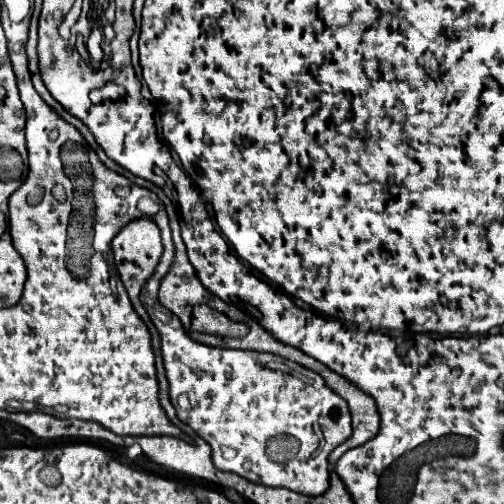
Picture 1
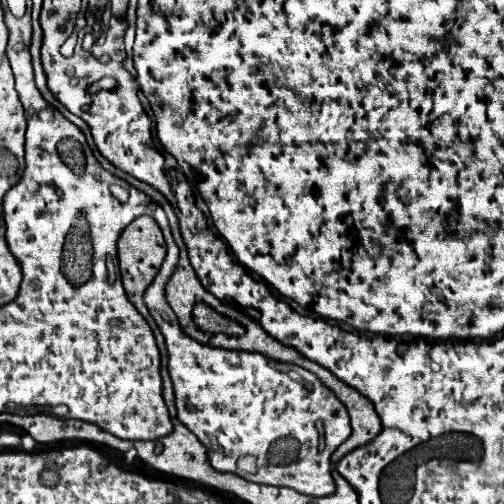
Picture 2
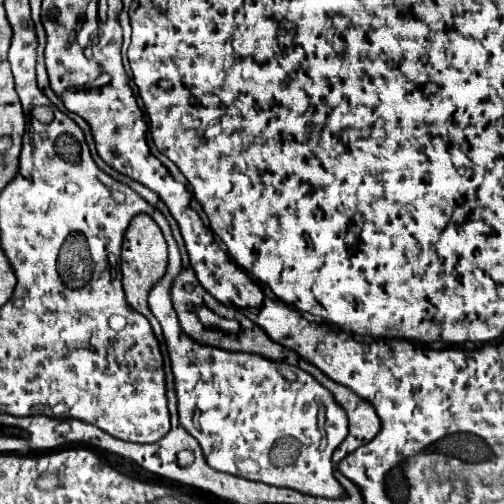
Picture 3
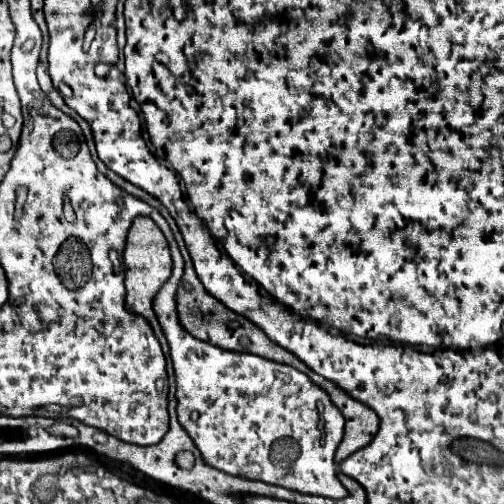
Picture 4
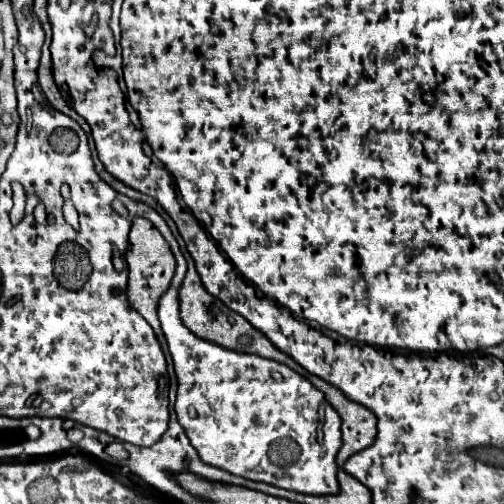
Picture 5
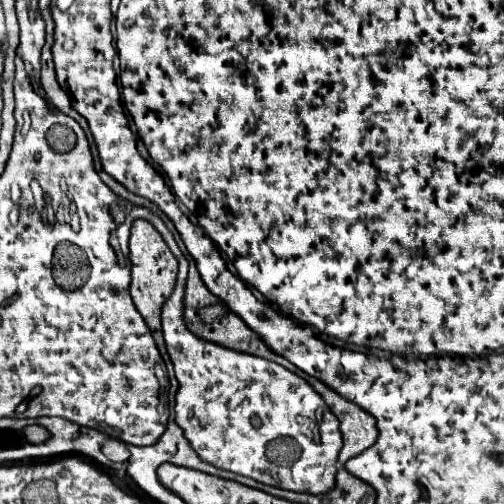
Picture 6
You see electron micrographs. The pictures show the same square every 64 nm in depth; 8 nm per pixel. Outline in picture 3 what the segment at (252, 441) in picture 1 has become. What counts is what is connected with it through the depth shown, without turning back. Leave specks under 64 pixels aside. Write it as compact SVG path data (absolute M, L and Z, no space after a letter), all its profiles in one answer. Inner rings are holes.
M156 218L156 222L160 224L168 242L168 266L164 274L166 282L158 282L150 290L148 306L160 322L168 346L180 424L200 442L206 462L220 472L270 486L292 488L308 496L344 496L332 468L332 452L348 436L348 416L346 412L342 414L344 408L334 400L330 390L326 390L316 378L298 366L272 362L258 354L212 348L184 336L168 296L168 282L178 276L182 260L168 222L164 218ZM320 400L326 414L324 441L320 441L322 436L318 430Z

